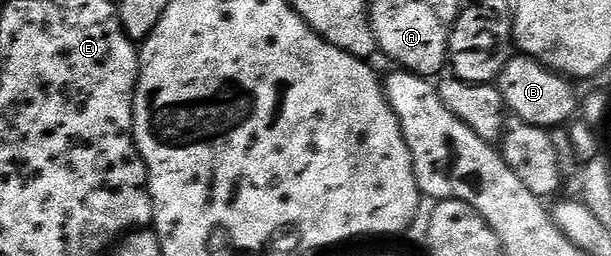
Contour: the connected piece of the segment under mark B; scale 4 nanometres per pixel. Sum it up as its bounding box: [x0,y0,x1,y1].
[497,54,577,129]

